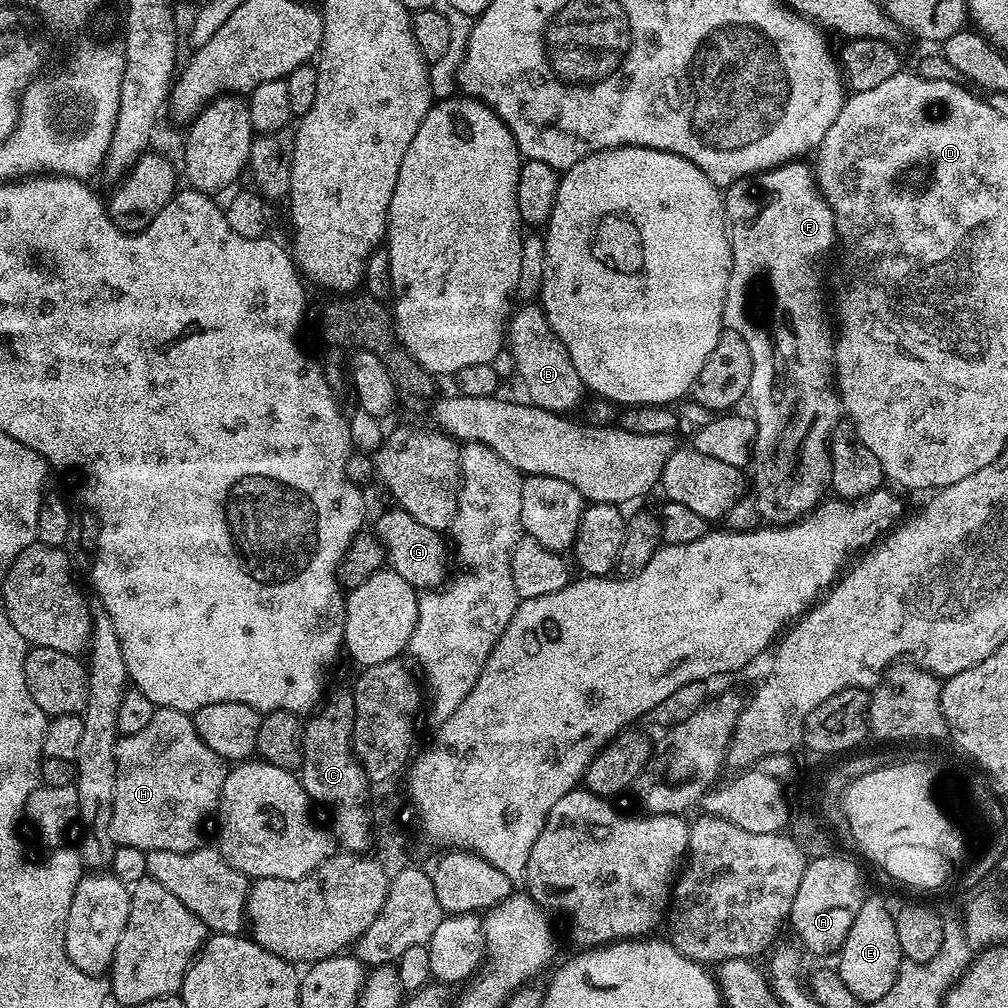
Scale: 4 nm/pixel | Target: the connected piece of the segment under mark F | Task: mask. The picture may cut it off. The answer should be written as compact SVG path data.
M804 162L779 164L778 167L771 168L769 172L758 172L755 176L748 176L744 180L734 182L723 193L723 198L728 241L732 247L732 269L724 303L724 324L730 330L742 334L742 342L750 346L750 362L752 363L750 386L746 397L747 403L752 403L750 415L756 421L756 445L752 448L750 465L753 492L751 495L756 501L756 509L761 521L772 526L795 524L797 520L821 503L825 495L823 494L824 488L826 492L829 487L832 470L830 441L833 430L842 420L842 405L834 387L834 336L833 333L828 333L828 324L824 321L824 296L820 293L820 272L816 269L820 255L830 251L832 243L834 245L837 243L836 219L832 214L832 208L820 194L813 169L809 165L807 168Z

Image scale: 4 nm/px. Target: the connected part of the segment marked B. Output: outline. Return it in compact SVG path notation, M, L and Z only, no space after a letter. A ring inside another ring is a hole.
M528 302L518 308L511 313L506 325L506 348L514 358L515 375L520 376L528 391L527 399L551 412L575 413L572 411L579 406L580 399L586 396L586 389L582 378L578 378L578 370L574 370L574 362L570 362L566 346L562 346L558 334L554 334L539 303Z

